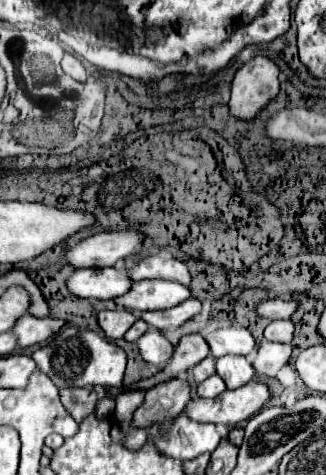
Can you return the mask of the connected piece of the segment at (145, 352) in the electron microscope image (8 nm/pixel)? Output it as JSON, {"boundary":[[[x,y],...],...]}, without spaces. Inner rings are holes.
{"boundary":[[[157,329],[147,331],[137,341],[137,345],[139,345],[139,351],[141,351],[143,359],[149,361],[149,363],[153,363],[153,365],[159,365],[159,367],[167,365],[169,359],[171,359],[171,355],[173,355],[173,345]]]}

